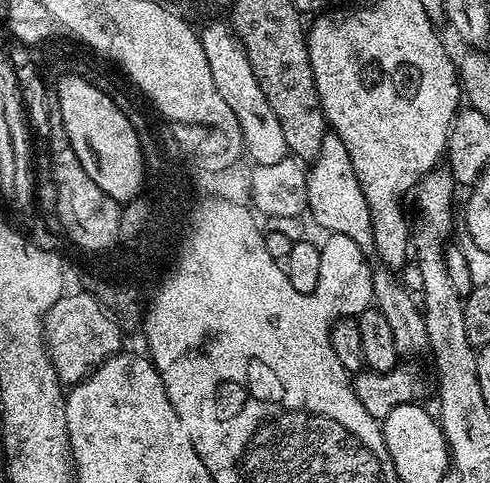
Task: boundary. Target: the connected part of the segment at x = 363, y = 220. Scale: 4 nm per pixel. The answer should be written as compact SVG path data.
M326 132L323 136L323 148L319 148L319 156L313 159L306 173L306 192L307 214L325 232L351 236L357 246L372 247L373 225L367 196L363 196L363 188L351 164L351 156L347 154L347 148L337 134Z

